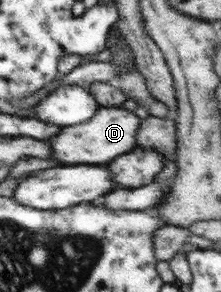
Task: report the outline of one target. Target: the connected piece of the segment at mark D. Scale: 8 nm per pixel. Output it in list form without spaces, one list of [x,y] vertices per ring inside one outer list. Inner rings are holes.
[[[100,107],[98,115],[88,123],[66,127],[62,135],[49,140],[54,146],[54,155],[51,159],[58,160],[58,163],[66,166],[110,164],[113,159],[130,153],[138,147],[137,135],[143,120],[136,113],[123,107]]]

